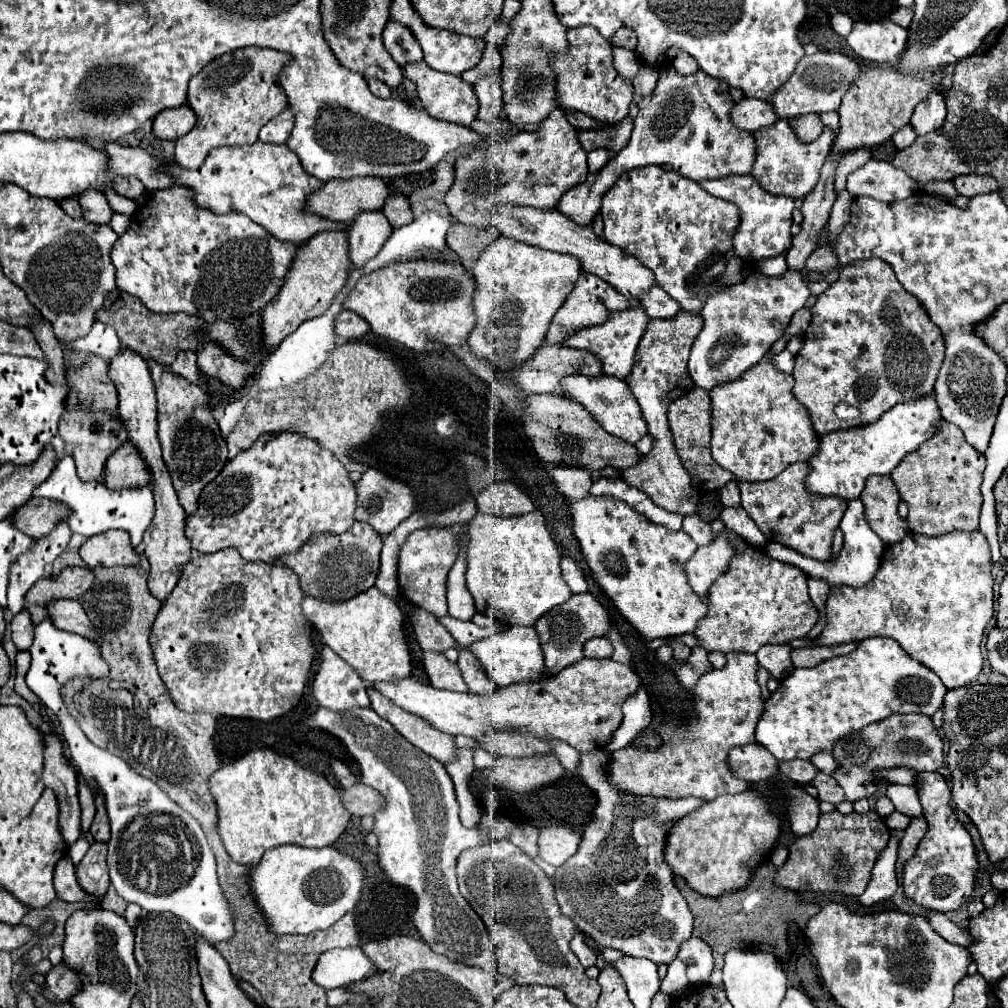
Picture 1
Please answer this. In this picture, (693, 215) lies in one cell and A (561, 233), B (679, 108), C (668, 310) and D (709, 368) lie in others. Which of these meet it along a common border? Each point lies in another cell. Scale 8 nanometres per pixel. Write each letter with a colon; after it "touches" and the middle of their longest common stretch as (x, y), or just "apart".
A: touches (632, 255)
B: touches (621, 175)
C: touches (669, 295)
D: touches (702, 306)

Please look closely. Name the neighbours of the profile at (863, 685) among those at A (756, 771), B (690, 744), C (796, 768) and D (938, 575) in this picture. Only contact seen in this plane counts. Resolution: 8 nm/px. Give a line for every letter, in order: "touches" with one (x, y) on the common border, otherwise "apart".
A: touches (768, 751)
B: touches (758, 722)
C: touches (796, 759)
D: touches (910, 656)

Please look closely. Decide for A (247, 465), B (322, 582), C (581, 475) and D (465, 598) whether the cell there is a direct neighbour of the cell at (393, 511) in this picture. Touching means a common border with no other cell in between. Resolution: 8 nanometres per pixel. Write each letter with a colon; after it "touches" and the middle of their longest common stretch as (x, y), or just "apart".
A: touches (356, 502)
B: touches (371, 526)
C: apart
D: apart

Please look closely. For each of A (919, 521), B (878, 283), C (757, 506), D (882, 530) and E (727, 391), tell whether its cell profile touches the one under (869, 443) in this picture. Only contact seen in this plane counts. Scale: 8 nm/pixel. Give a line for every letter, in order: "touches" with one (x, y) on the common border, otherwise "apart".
A: touches (916, 448)
B: touches (879, 417)
C: touches (819, 494)
D: touches (868, 477)
E: touches (817, 449)

